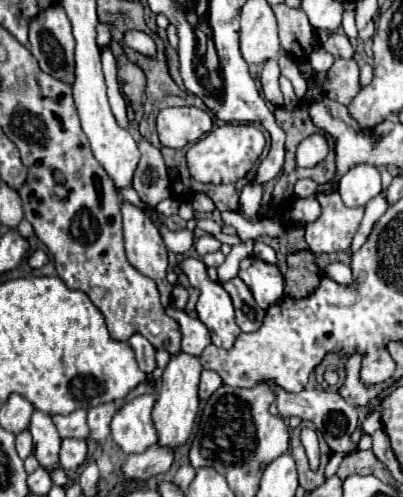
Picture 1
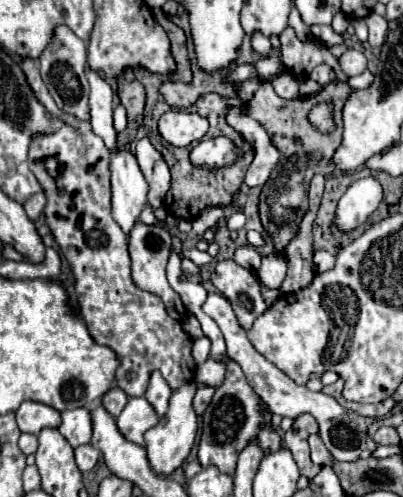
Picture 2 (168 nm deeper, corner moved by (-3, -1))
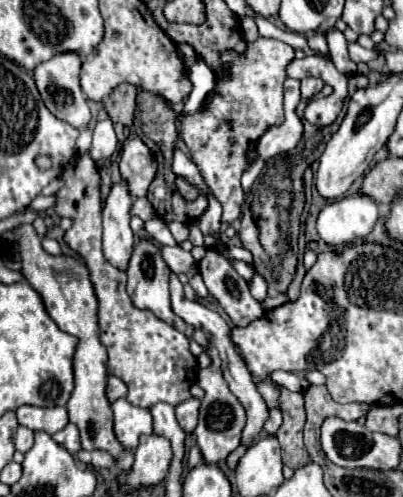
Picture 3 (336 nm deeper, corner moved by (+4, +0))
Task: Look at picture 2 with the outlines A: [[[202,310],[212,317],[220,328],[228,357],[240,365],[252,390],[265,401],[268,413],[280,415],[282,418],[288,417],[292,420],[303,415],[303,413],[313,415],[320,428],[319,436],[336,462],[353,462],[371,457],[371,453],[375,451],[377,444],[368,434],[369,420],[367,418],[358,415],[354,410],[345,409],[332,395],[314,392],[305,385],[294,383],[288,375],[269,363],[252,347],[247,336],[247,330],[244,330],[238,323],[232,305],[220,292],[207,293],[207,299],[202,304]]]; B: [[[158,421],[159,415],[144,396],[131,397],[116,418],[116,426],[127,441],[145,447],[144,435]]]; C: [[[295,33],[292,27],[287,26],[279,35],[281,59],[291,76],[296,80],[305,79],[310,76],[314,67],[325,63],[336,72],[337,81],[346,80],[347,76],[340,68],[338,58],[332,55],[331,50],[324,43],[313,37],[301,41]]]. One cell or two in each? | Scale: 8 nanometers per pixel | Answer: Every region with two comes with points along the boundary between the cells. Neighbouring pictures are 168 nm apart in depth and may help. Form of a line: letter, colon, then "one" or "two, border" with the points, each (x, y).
A: one
B: one
C: one

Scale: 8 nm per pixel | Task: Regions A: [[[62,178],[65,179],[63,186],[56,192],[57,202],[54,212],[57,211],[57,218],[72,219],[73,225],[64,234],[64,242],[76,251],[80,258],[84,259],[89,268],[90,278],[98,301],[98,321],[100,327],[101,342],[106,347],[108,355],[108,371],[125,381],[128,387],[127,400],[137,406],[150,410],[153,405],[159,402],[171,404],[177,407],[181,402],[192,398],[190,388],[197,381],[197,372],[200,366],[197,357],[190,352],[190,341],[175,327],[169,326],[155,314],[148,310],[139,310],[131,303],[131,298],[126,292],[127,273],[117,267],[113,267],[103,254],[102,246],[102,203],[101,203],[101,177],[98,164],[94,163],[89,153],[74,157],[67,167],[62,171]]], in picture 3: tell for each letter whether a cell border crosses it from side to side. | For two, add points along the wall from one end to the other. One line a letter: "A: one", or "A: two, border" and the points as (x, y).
A: one

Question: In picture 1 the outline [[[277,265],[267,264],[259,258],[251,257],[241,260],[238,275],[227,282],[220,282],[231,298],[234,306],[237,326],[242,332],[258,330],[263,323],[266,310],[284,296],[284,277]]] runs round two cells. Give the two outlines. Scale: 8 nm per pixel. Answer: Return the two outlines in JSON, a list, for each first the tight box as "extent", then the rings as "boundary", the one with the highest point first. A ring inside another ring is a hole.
[{"extent":[239,256,284,311],"boundary":[[[251,256],[240,262],[239,278],[249,286],[255,302],[265,311],[284,296],[284,277],[279,270],[277,265]]]},{"extent":[220,275,266,333],"boundary":[[[238,275],[227,282],[220,282],[220,284],[231,298],[236,323],[240,330],[245,333],[258,330],[258,326],[263,323],[266,311],[257,305],[249,286]]]}]

